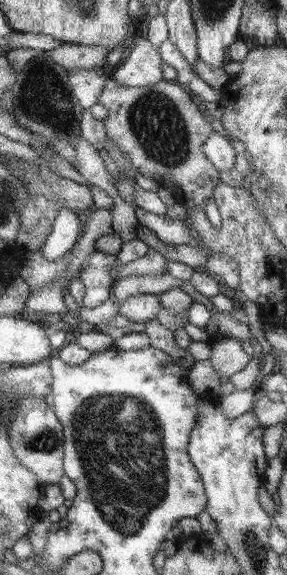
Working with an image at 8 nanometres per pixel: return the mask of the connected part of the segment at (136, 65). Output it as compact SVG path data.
M144 29L122 62L110 69L109 74L115 82L127 88L141 88L163 80L162 57Z

